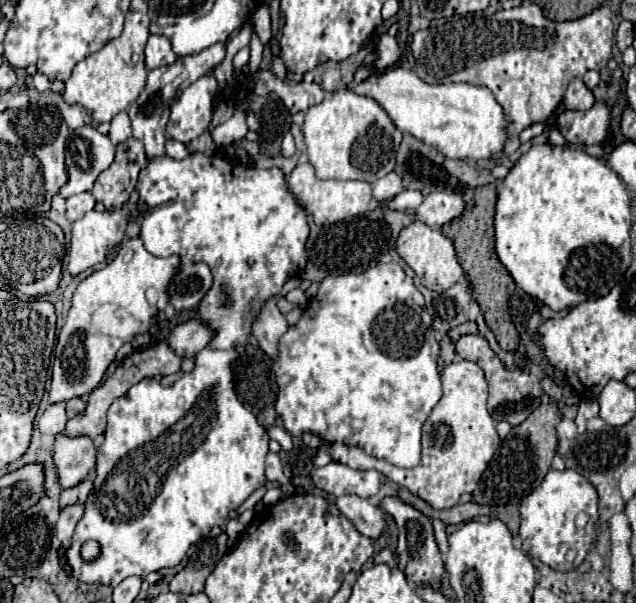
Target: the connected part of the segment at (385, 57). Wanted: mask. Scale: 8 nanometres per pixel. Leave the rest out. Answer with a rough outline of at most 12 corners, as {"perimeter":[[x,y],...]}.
{"perimeter":[[381,35],[375,69],[397,63],[399,47],[395,37]]}

